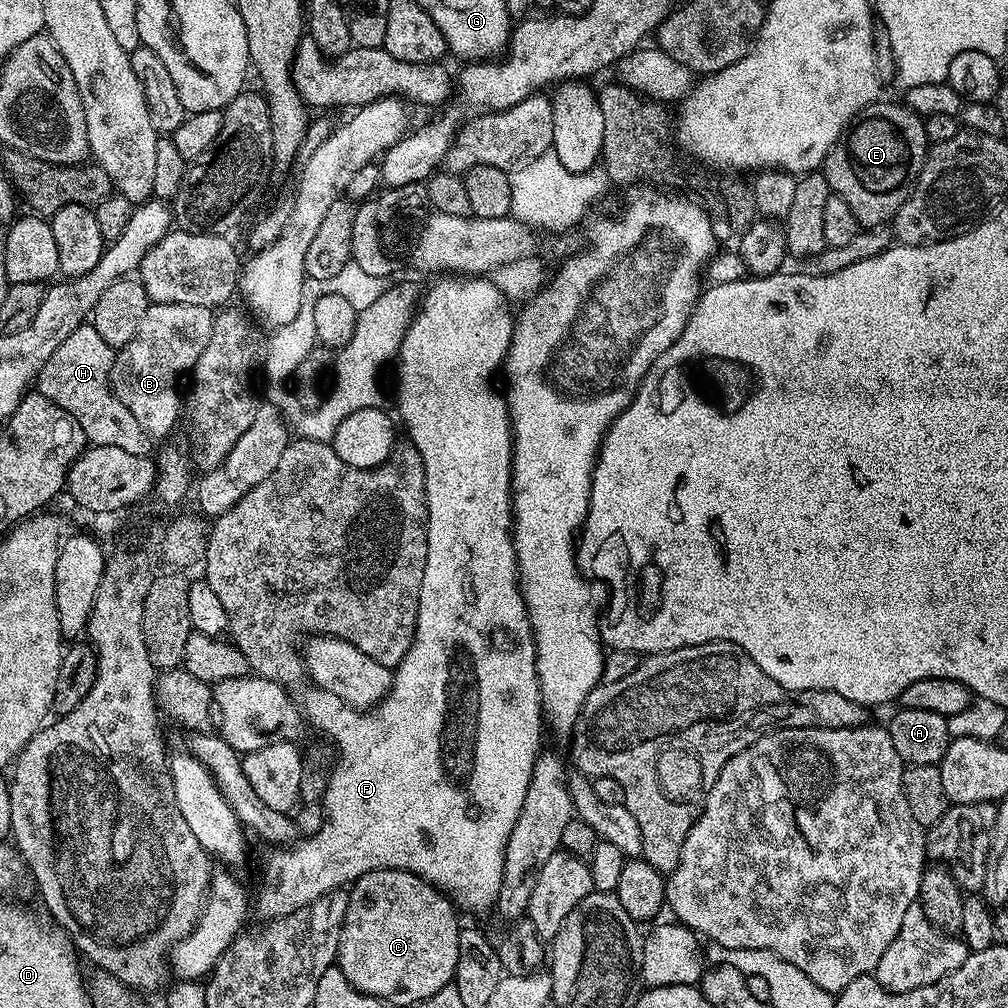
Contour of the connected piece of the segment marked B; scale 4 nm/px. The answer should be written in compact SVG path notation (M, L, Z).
M149 303L138 334L116 352L116 361L112 363L112 392L138 418L138 426L148 436L170 435L176 419L179 416L181 419L182 392L176 389L176 383L183 372L193 371L210 342L213 317L213 309L206 306Z

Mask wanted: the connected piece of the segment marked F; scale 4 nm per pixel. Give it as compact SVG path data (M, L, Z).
M440 278L448 280L440 280L428 293L423 293L422 299L418 304L418 311L412 317L412 324L406 330L404 341L398 353L398 363L396 368L396 404L400 407L400 416L398 415L399 423L404 423L404 428L408 431L407 439L418 450L418 454L422 458L422 466L426 474L426 500L428 502L428 553L426 554L426 570L422 574L422 590L420 591L420 601L418 602L418 622L416 623L416 633L414 634L414 642L410 646L410 650L406 654L406 658L402 658L402 662L392 673L392 688L388 691L387 696L371 710L360 710L349 708L347 704L342 702L342 698L338 698L338 694L330 694L330 690L322 690L315 686L308 686L301 696L298 696L298 704L302 709L302 715L309 725L312 724L316 728L325 728L330 735L336 739L335 747L338 749L339 760L338 763L331 769L328 778L328 788L324 791L324 799L322 801L324 806L324 825L322 830L318 830L318 834L301 839L299 842L291 846L281 847L268 860L268 869L264 872L264 881L260 884L260 893L254 896L254 912L260 916L264 916L265 921L281 920L283 916L293 914L296 910L302 910L302 906L306 906L310 902L314 902L314 898L322 898L327 892L335 892L343 889L345 886L351 885L358 878L362 878L362 874L373 872L379 868L400 868L403 872L413 872L416 876L421 876L426 883L432 884L435 888L440 889L441 892L447 894L461 909L469 908L472 912L484 912L487 908L490 910L496 908L496 899L500 897L502 890L502 872L504 870L504 855L508 846L508 839L510 838L514 826L518 822L518 816L522 814L522 808L526 802L526 792L530 790L530 780L534 774L534 762L537 756L542 751L540 745L540 720L542 724L542 705L540 702L540 679L536 676L536 639L532 637L532 620L528 616L528 608L524 604L524 593L520 591L520 569L516 567L516 551L514 550L514 542L512 541L512 419L508 417L508 402L498 389L492 385L492 375L501 371L504 359L508 356L508 348L512 345L512 329L514 327L514 312L511 312L510 301L500 293L498 286L491 279L488 278Z

